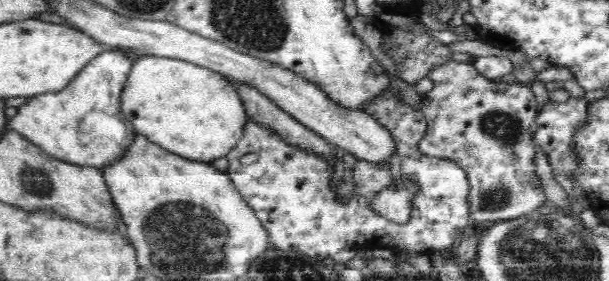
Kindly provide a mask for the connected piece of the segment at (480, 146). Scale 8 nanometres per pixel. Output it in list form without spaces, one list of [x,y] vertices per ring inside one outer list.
[[[454,60],[431,68],[428,78],[433,81],[434,86],[422,96],[420,105],[427,120],[426,137],[420,143],[420,150],[424,154],[455,162],[465,171],[470,186],[468,203],[472,221],[521,218],[521,215],[535,213],[535,209],[545,205],[545,193],[531,185],[531,179],[537,177],[535,147],[538,147],[531,137],[531,125],[538,114],[531,85],[512,79],[490,80],[479,73],[473,63]]]

